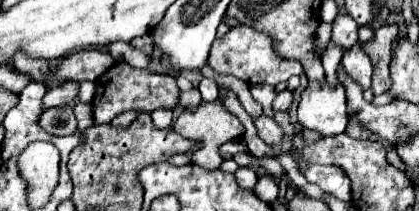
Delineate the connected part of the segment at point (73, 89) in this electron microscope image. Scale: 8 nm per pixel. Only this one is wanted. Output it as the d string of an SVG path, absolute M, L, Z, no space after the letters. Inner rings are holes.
M65 81L63 85L49 89L45 93L45 97L43 97L43 111L51 109L51 107L67 105L71 99L77 97L77 93L79 93L79 87L75 83L71 83L71 81Z

